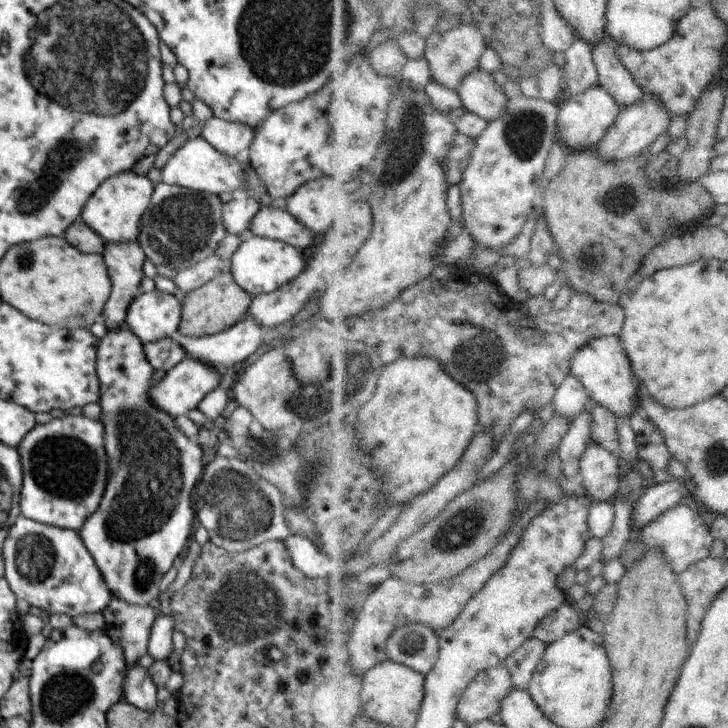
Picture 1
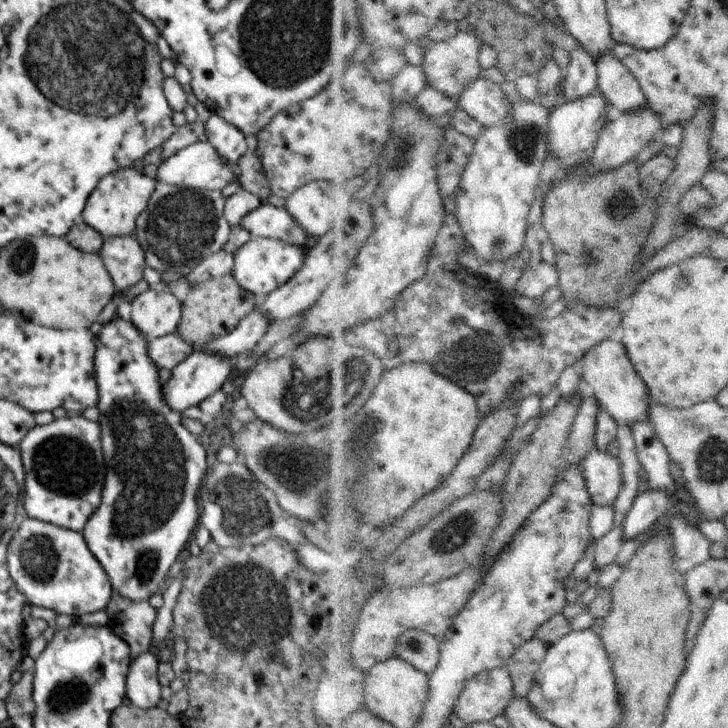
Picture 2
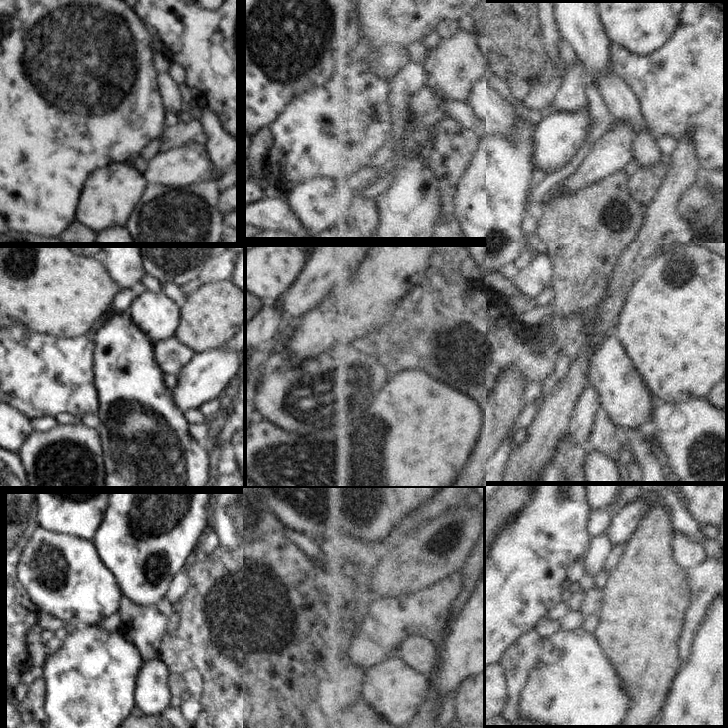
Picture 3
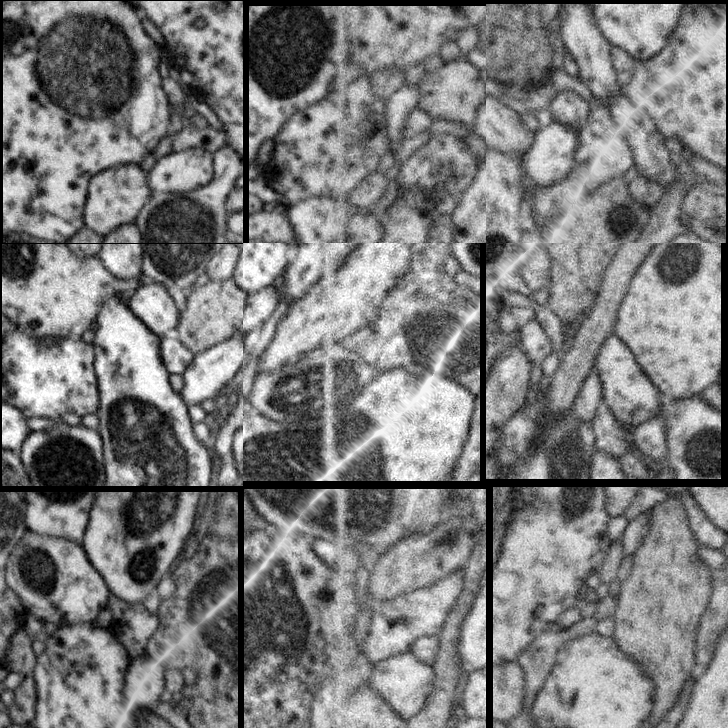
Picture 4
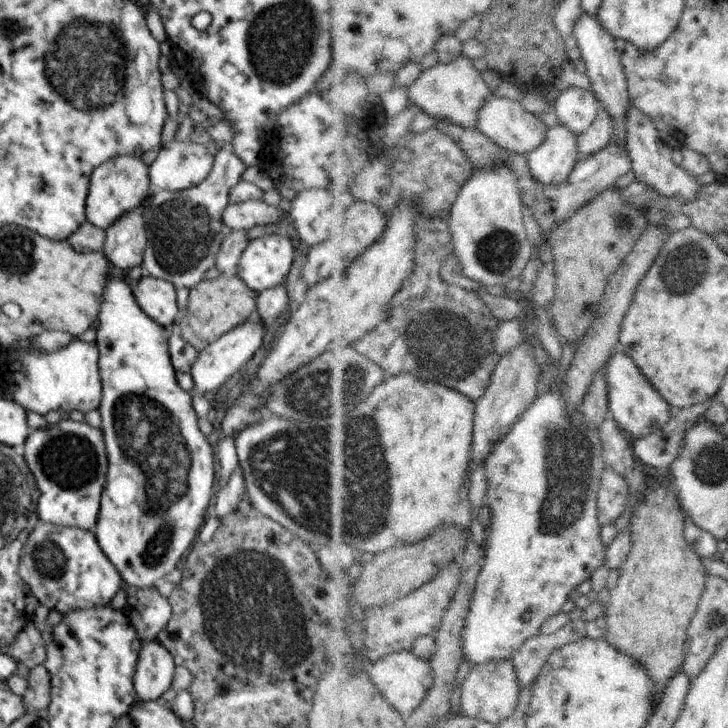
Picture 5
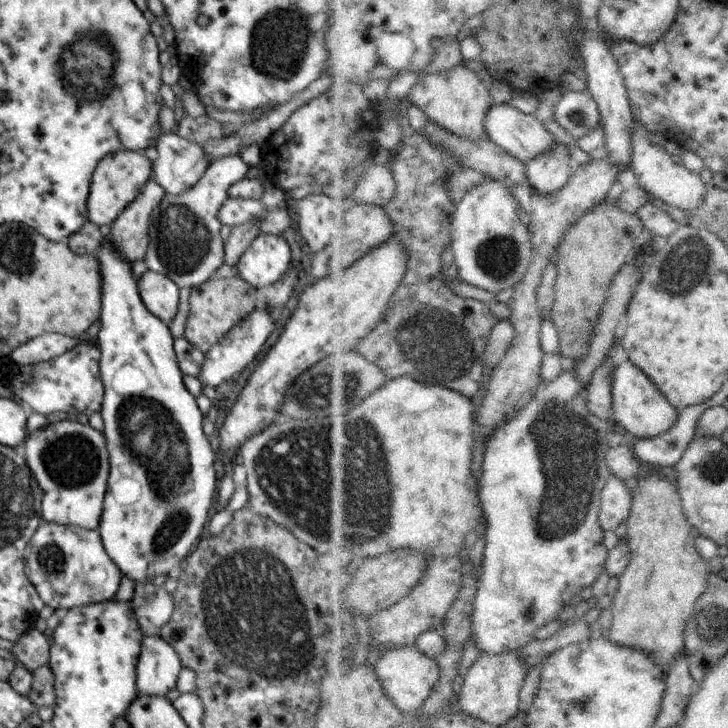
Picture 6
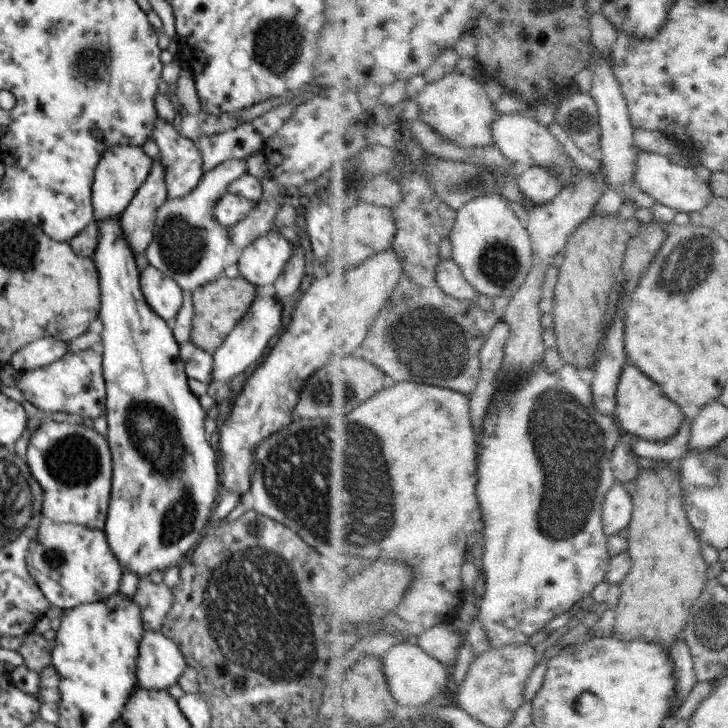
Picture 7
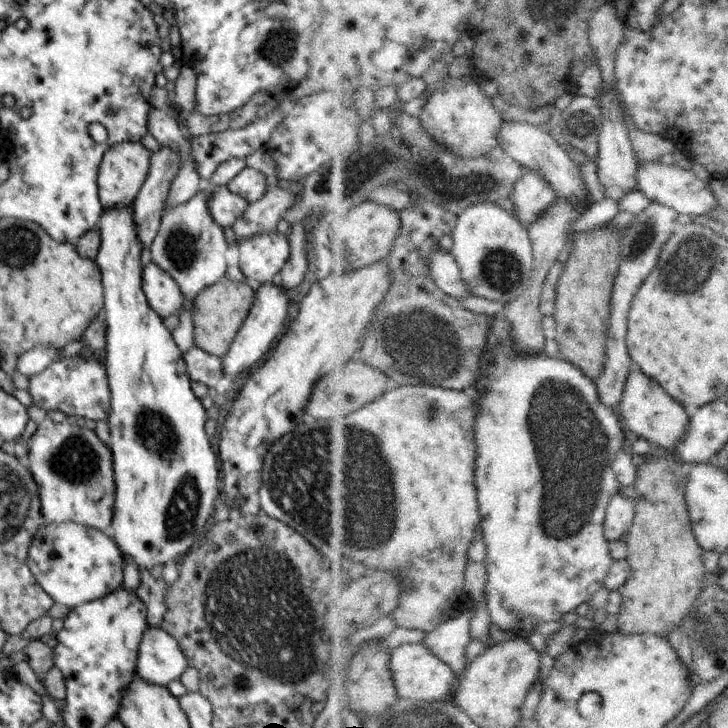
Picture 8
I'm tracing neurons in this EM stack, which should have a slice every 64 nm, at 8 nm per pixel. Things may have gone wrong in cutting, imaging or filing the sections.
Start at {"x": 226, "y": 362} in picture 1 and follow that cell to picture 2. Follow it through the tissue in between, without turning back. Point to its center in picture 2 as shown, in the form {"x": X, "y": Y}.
{"x": 242, "y": 340}

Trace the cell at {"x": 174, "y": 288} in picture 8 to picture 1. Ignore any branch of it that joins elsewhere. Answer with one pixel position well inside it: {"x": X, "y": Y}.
{"x": 154, "y": 316}

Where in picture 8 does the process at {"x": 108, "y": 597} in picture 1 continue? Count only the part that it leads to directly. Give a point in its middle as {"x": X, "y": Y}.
{"x": 74, "y": 564}

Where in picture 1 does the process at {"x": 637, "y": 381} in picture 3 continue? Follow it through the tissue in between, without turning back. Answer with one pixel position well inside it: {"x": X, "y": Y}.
{"x": 604, "y": 366}

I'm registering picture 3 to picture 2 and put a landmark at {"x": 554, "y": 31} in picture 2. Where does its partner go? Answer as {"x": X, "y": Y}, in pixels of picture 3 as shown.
{"x": 548, "y": 34}

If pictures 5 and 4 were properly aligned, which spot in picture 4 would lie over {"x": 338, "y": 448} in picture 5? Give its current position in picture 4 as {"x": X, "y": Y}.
{"x": 329, "y": 447}

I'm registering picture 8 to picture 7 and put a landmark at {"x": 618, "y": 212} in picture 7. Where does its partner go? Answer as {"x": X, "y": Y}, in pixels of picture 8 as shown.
{"x": 618, "y": 212}

